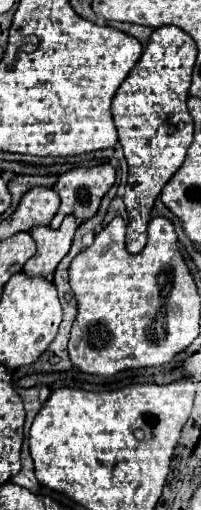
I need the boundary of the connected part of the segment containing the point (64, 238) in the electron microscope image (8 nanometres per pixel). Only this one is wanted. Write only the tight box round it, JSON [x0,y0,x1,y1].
[23,216,77,278]

